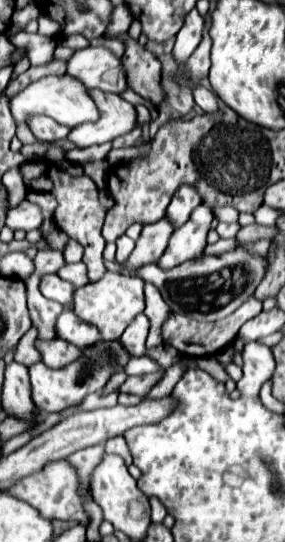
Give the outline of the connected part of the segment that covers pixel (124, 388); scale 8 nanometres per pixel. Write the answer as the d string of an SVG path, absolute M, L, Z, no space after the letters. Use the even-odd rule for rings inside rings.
M158 372L158 374L148 374L148 376L132 376L132 378L128 378L122 386L118 386L116 390L118 390L118 392L126 392L126 394L144 396L144 394L154 386L154 382L158 382L160 376L162 376L162 372Z

